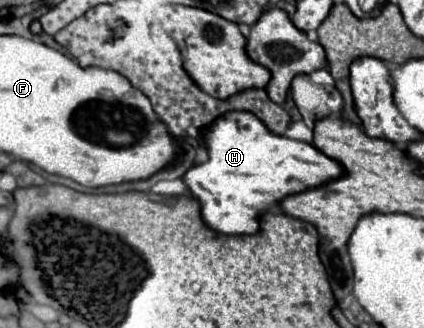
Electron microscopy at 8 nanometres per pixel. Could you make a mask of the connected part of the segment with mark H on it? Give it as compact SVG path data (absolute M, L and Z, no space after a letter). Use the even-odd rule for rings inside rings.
M234 110L224 114L214 122L214 126L210 126L210 130L206 130L204 140L208 146L210 160L192 166L182 180L188 184L190 192L198 198L204 222L220 234L258 234L262 214L272 206L276 206L278 202L282 202L286 196L324 186L326 182L332 182L334 178L346 174L344 166L338 160L322 154L314 144L274 134L258 116L250 112Z

